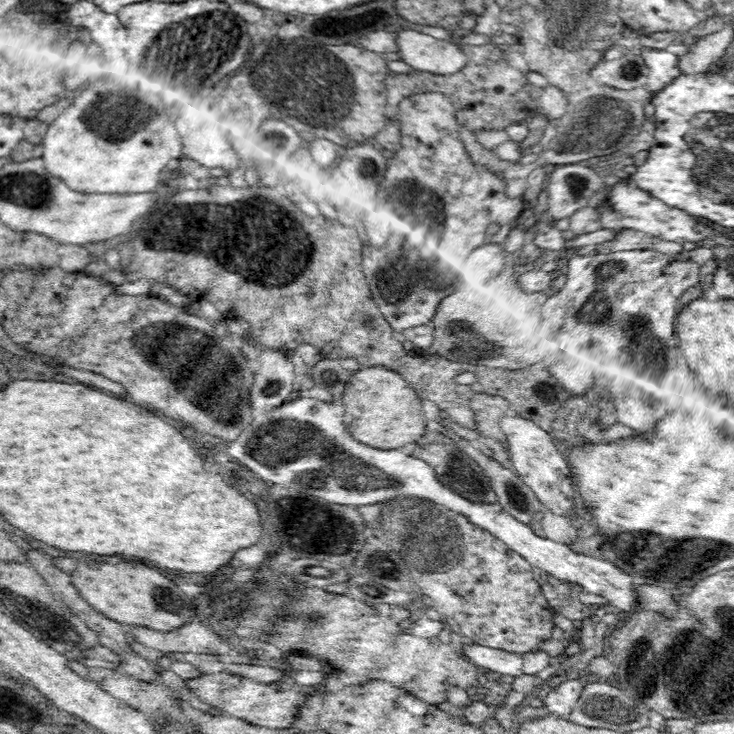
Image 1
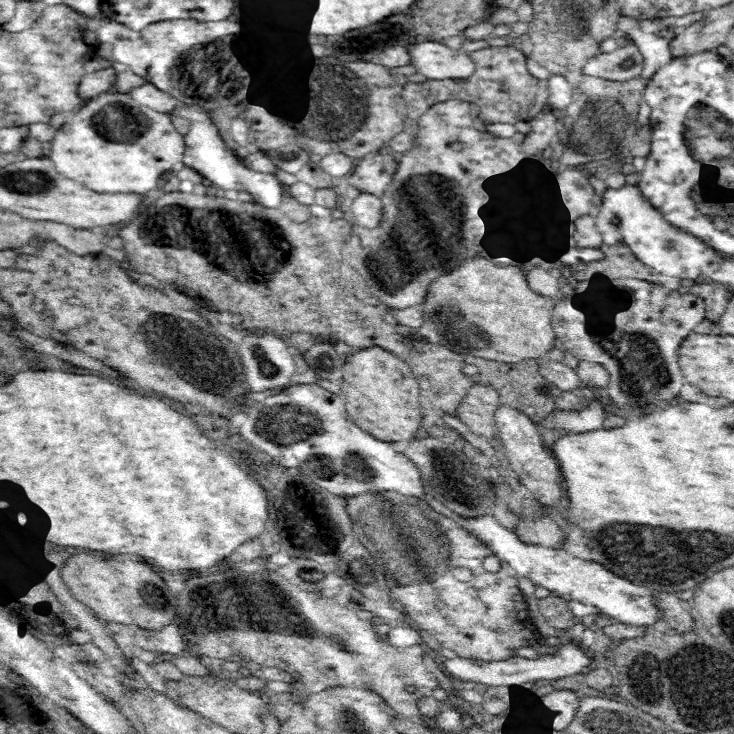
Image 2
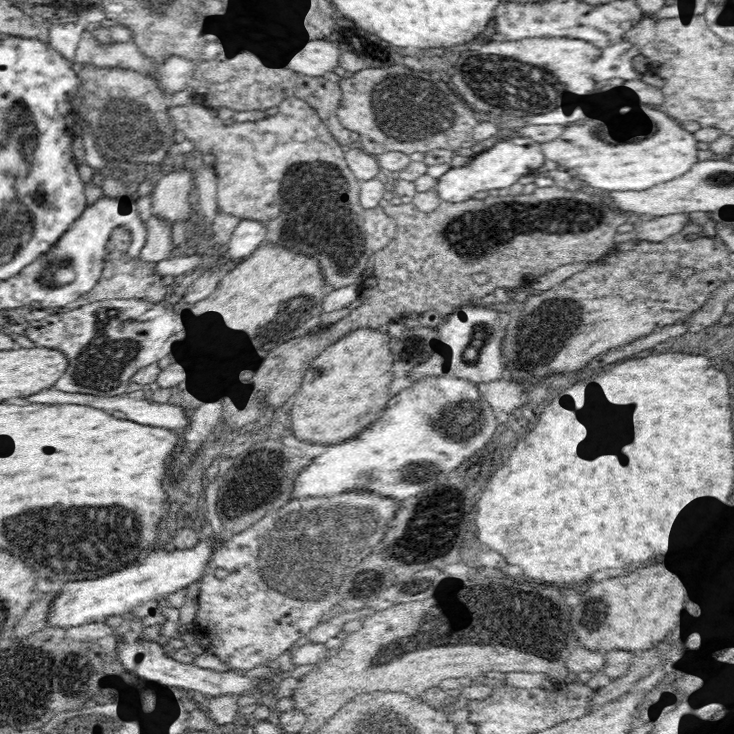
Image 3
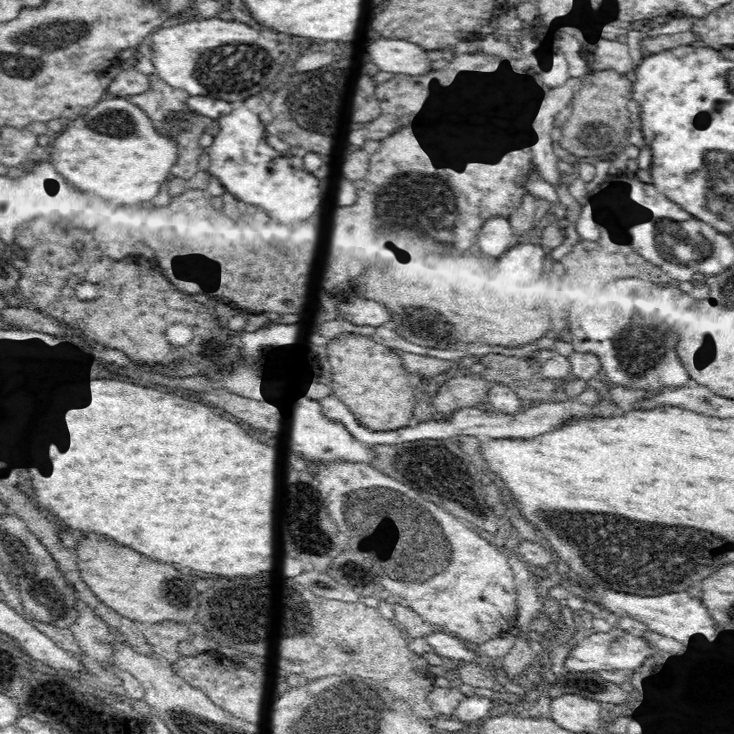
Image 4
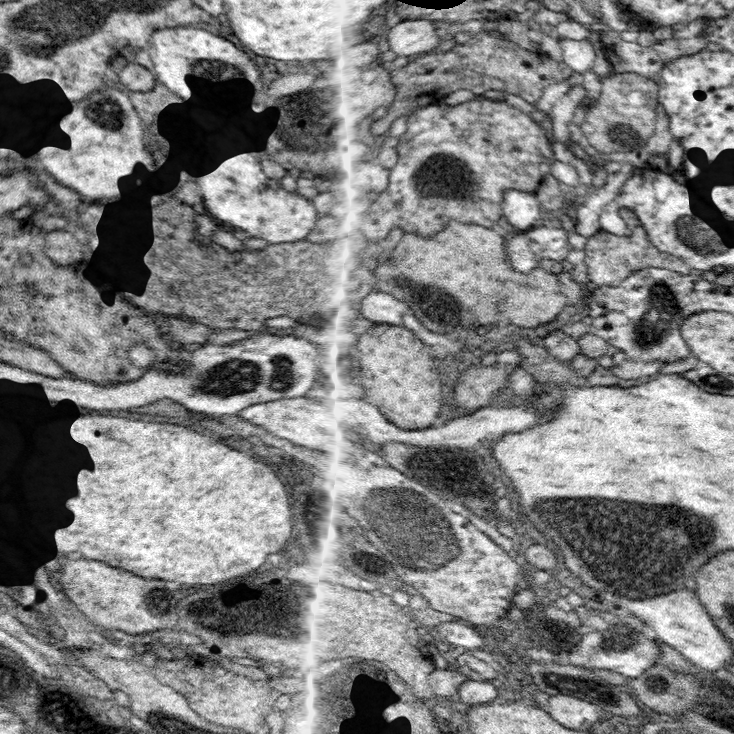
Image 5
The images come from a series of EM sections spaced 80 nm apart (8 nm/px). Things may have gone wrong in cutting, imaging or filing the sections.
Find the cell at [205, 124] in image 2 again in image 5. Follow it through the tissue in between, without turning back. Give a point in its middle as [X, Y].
[240, 195]

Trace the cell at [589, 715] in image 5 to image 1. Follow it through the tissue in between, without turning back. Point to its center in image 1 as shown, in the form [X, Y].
[560, 702]

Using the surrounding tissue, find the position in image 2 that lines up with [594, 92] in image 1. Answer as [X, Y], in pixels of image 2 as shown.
[593, 86]

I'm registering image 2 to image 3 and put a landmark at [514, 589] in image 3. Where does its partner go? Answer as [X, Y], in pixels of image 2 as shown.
[231, 579]

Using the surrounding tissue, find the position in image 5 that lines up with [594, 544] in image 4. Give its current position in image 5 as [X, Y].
[594, 535]

